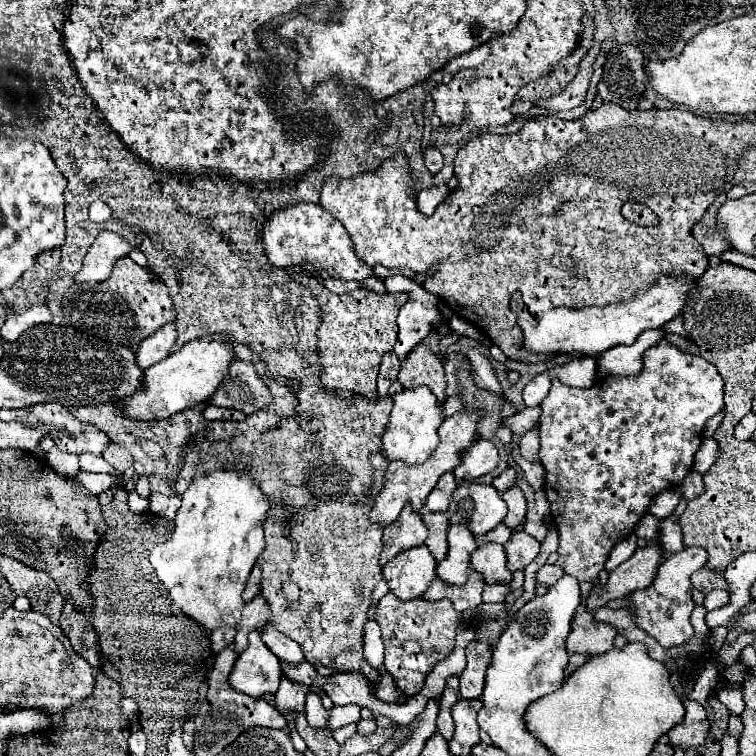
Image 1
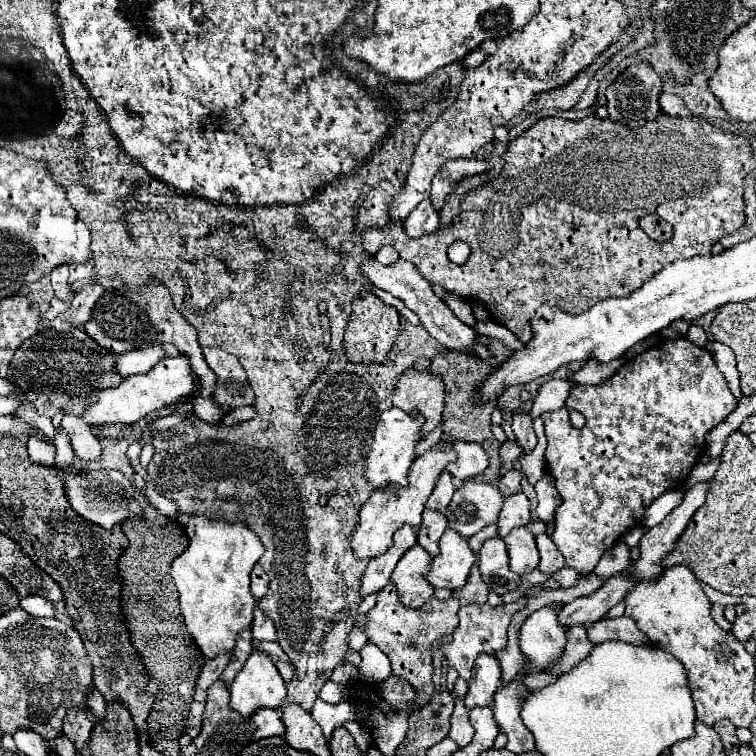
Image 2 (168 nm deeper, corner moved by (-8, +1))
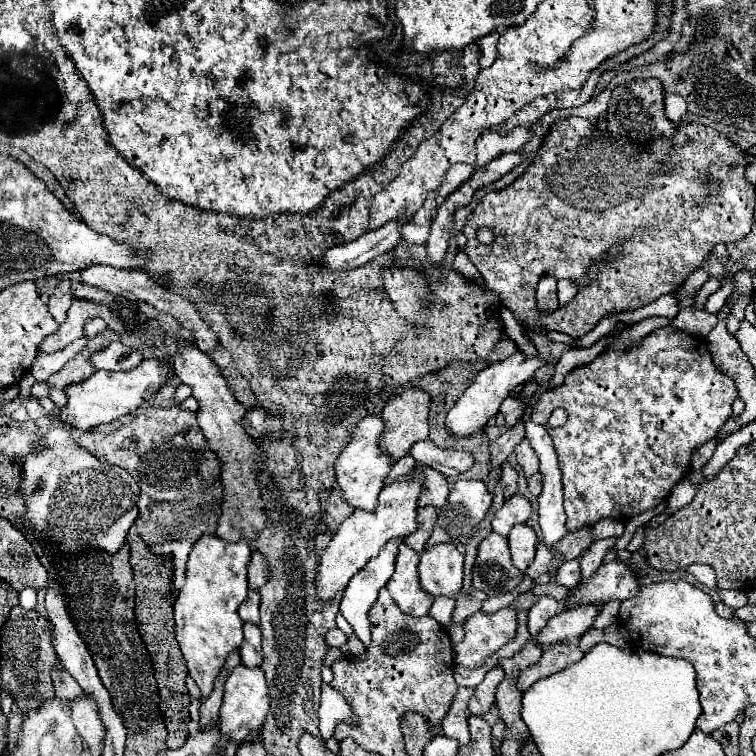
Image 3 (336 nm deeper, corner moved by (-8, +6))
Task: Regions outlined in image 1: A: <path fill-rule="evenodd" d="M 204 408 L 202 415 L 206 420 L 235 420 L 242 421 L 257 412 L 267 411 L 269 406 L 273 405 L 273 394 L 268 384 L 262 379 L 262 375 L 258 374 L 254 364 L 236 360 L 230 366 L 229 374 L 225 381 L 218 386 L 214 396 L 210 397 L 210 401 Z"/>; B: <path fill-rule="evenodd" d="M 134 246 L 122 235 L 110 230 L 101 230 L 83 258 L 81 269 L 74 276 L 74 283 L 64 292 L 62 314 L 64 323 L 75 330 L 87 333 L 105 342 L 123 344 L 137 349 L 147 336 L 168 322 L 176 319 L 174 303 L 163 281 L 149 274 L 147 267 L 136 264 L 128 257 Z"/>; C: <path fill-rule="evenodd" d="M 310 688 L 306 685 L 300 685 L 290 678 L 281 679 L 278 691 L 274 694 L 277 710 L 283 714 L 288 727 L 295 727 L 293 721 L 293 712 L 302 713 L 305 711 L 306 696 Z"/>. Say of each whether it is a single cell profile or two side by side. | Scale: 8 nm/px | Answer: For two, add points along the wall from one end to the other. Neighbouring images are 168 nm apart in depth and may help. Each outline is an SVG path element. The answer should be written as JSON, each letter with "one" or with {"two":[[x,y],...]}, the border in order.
{"A":{"two":[[209,403],[237,409],[247,415]]},"B":{"two":[[127,256],[121,256],[113,264],[109,275],[104,280],[74,281]]},"C":"one"}

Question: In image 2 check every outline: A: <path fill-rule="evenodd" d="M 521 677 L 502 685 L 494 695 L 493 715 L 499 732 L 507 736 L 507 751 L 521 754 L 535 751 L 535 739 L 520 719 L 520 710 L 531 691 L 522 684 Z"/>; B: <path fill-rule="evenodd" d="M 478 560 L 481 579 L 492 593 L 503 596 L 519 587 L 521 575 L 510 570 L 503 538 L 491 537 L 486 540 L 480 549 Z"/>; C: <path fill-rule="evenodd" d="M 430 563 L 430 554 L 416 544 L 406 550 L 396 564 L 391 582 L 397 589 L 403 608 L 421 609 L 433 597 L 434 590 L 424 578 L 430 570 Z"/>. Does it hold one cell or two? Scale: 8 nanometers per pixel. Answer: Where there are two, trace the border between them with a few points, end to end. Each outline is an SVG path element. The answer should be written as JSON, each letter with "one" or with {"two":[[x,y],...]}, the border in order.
{"A":"one","B":"one","C":"one"}

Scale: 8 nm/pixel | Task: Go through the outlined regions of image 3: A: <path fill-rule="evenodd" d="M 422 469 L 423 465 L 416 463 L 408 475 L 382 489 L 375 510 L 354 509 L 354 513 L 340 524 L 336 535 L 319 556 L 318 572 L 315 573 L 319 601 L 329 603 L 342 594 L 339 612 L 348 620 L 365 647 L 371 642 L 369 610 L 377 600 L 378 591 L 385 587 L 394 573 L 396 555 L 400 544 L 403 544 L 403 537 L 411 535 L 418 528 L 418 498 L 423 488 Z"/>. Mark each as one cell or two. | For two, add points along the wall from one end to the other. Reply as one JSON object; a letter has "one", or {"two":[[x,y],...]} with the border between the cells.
{"A":{"two":[[402,537],[397,536],[390,539],[348,581],[342,593]]}}

